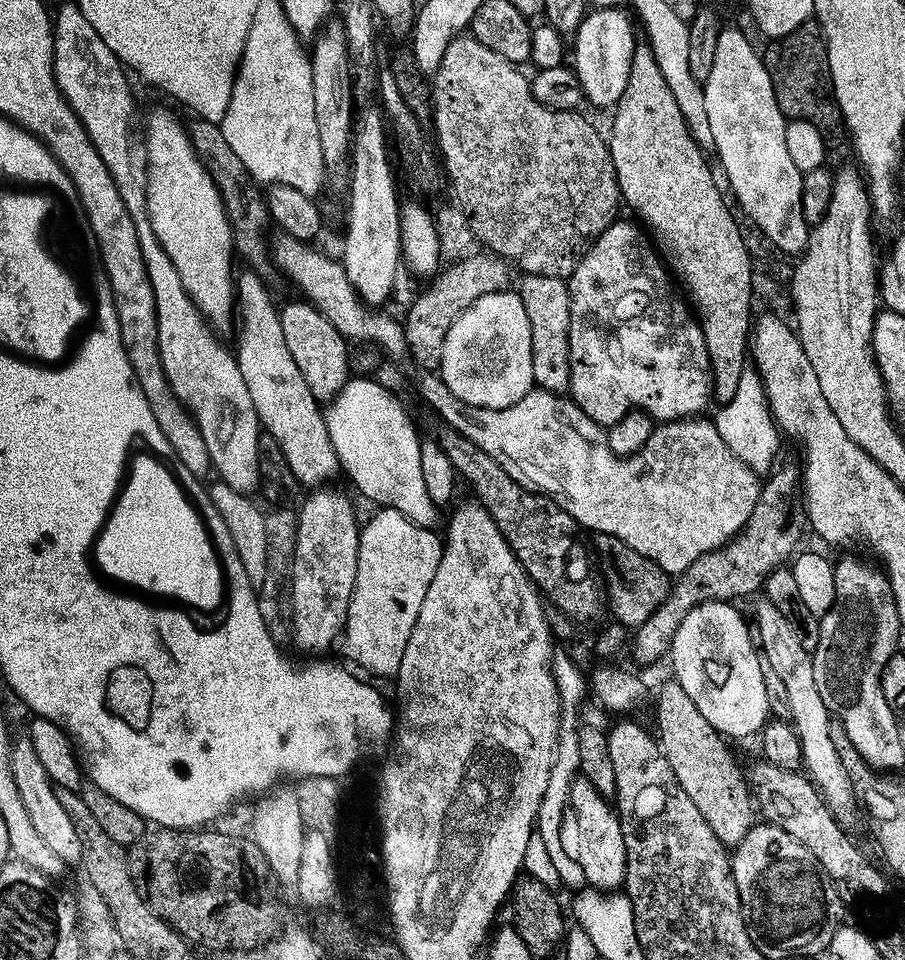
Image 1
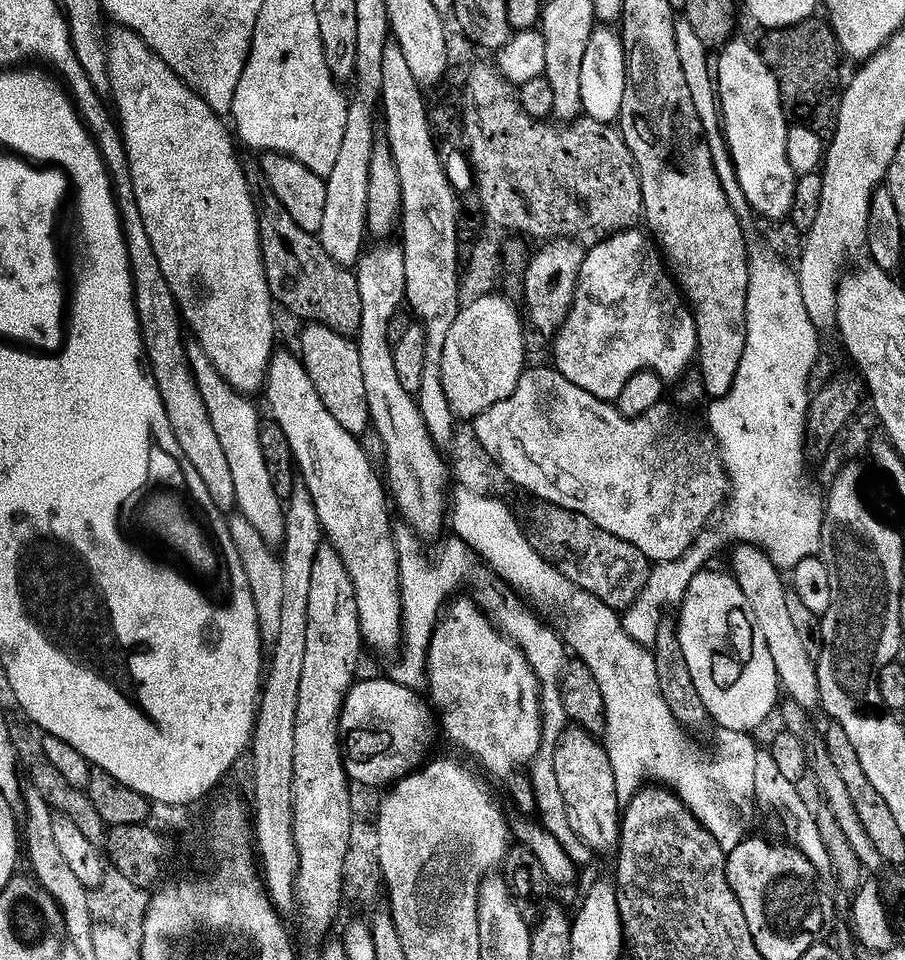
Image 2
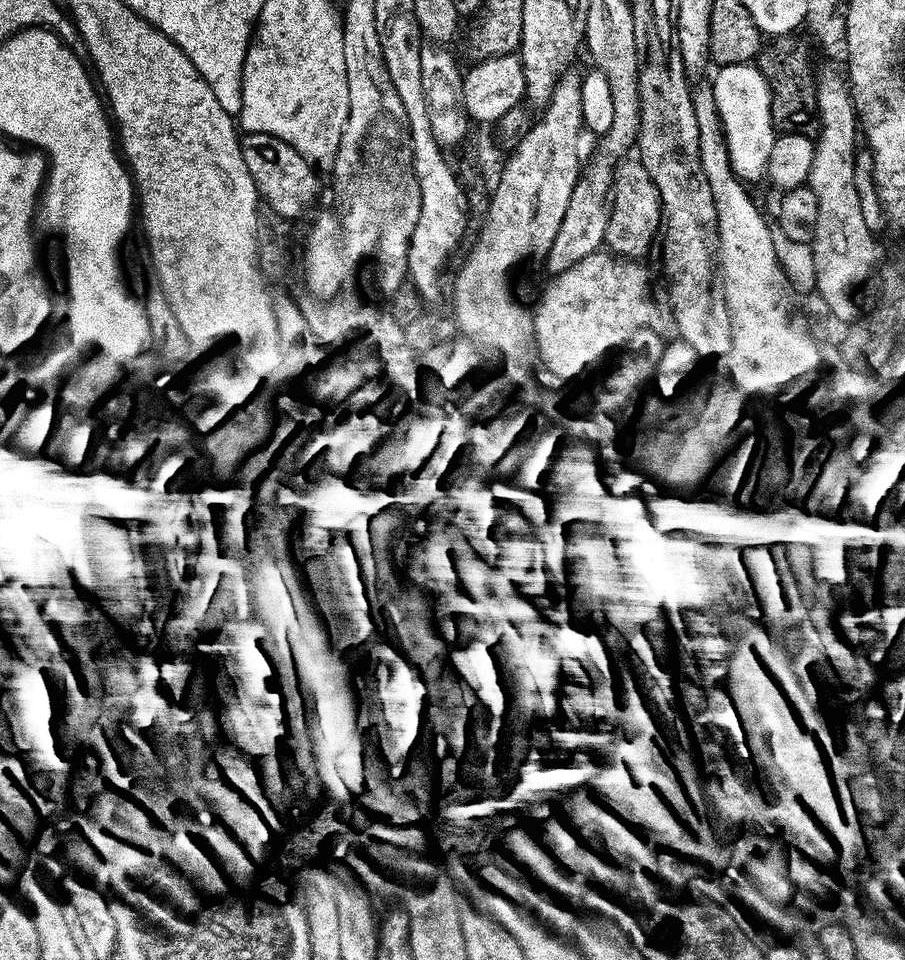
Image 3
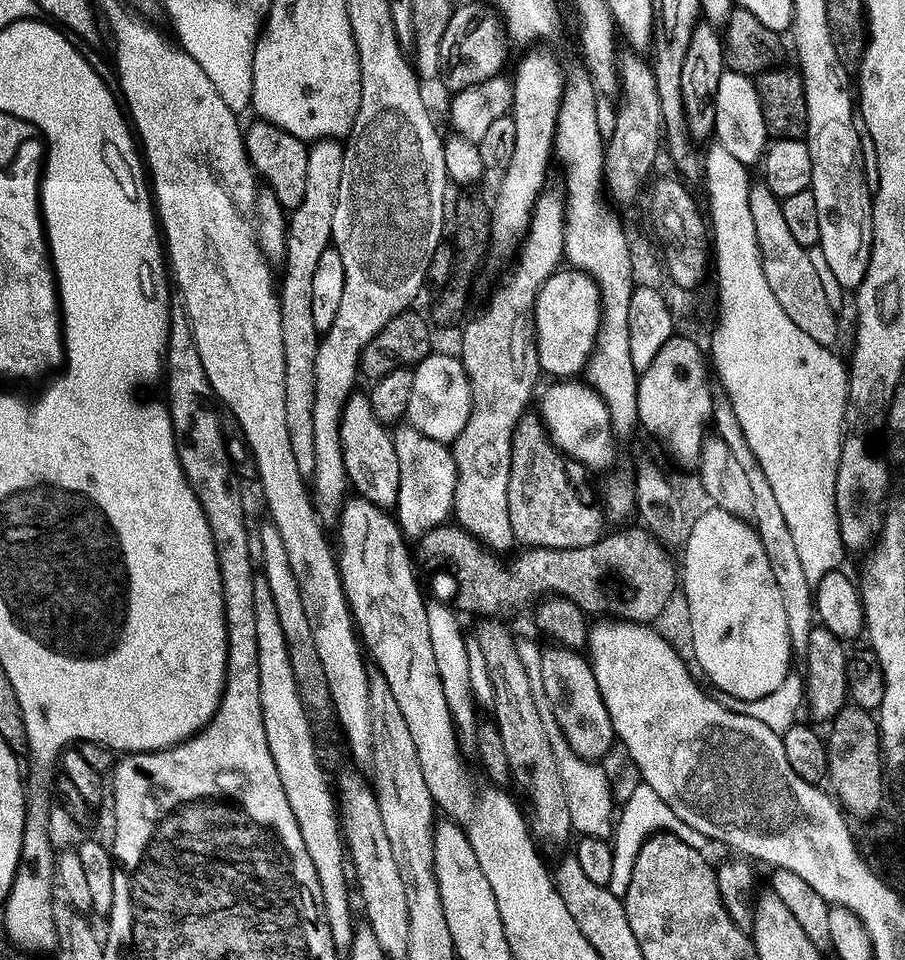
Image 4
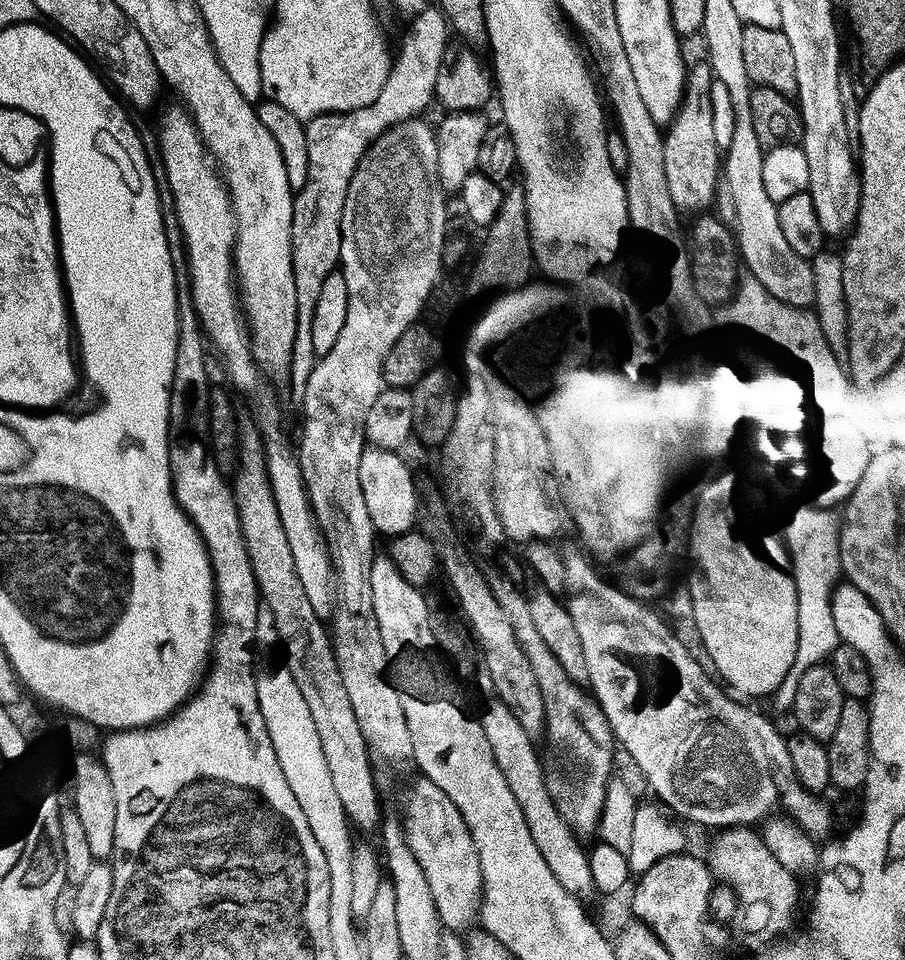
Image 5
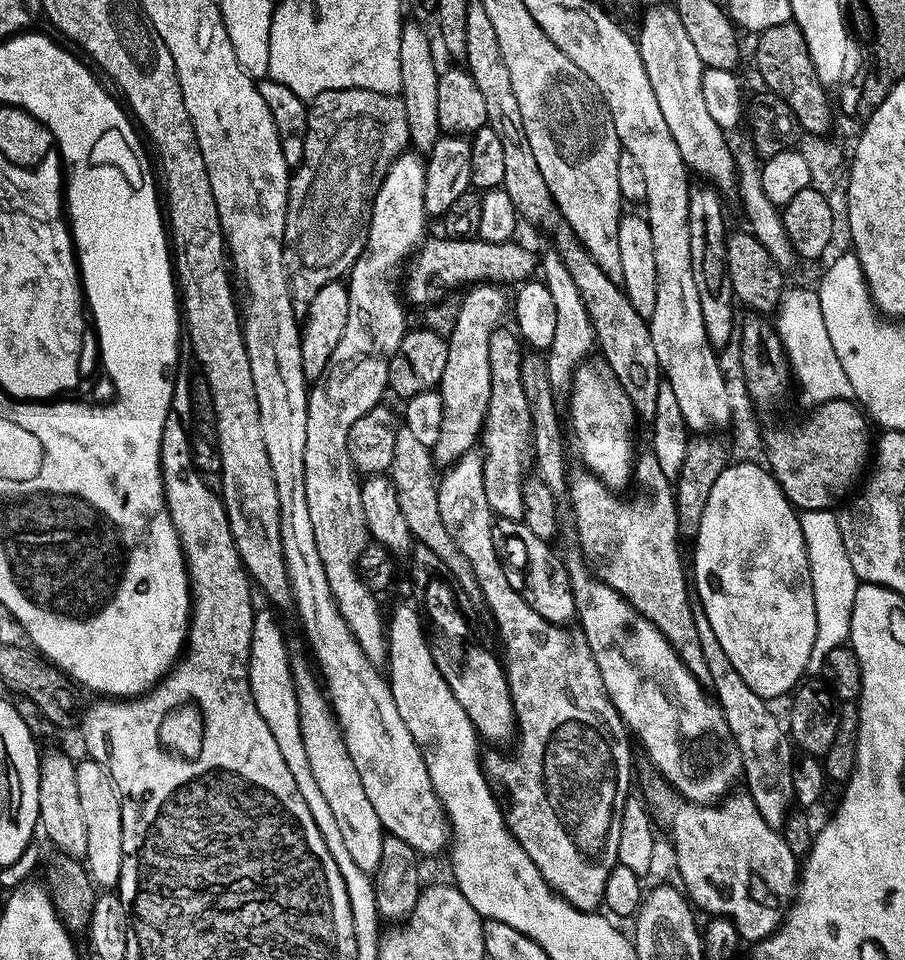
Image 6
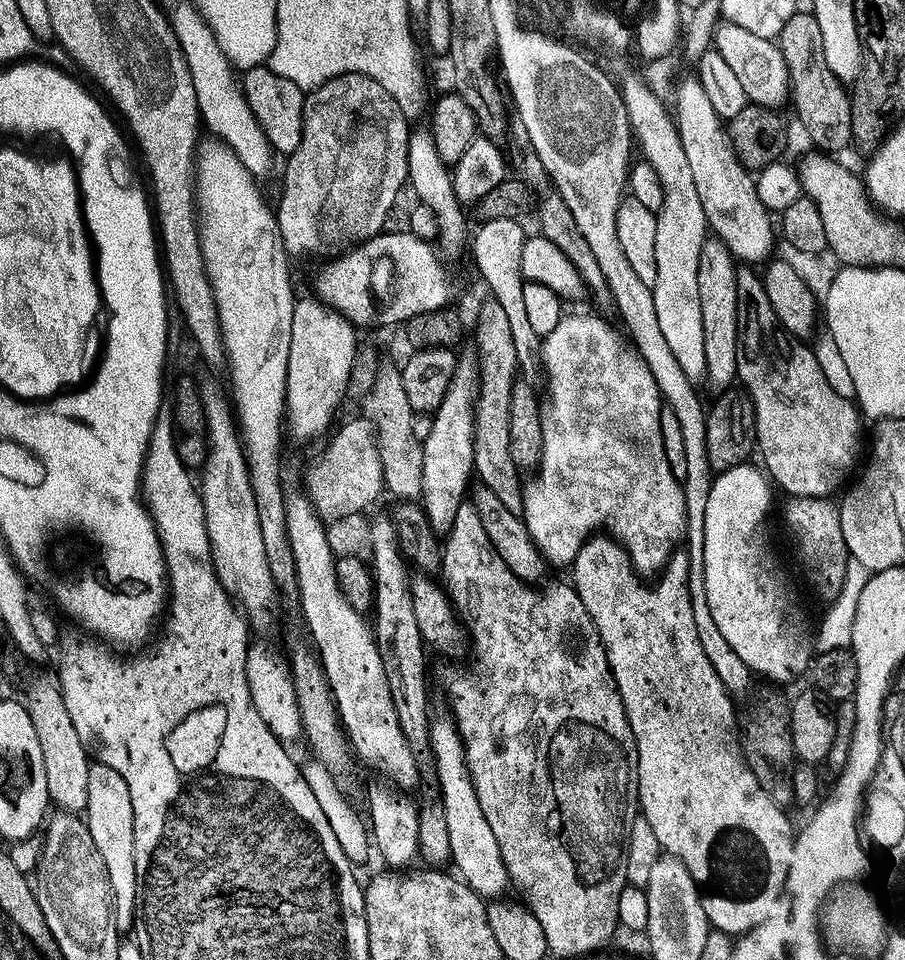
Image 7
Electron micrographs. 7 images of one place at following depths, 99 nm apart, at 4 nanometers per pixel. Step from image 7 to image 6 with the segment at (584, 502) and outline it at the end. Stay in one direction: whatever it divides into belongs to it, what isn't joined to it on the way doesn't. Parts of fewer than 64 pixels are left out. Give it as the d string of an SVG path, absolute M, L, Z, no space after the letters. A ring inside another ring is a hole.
M583 363L574 373L570 385L572 397L568 400L568 416L566 412L566 428L570 433L570 444L576 447L580 460L585 464L591 475L597 476L610 489L621 490L634 476L634 455L632 456L632 427L638 423L638 413L625 394L622 386L616 381L610 371L603 367L595 368L590 363Z

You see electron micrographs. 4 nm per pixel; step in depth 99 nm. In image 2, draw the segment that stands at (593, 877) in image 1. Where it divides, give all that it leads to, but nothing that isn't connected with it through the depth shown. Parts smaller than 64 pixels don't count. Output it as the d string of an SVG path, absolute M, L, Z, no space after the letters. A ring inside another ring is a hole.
M568 726L556 744L553 768L562 790L569 826L577 839L593 853L611 853L620 839L622 803L615 794L614 772L603 743L584 728Z

